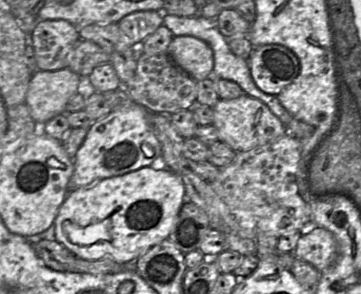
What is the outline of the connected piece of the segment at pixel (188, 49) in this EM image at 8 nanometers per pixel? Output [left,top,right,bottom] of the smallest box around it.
[168,36,213,81]

